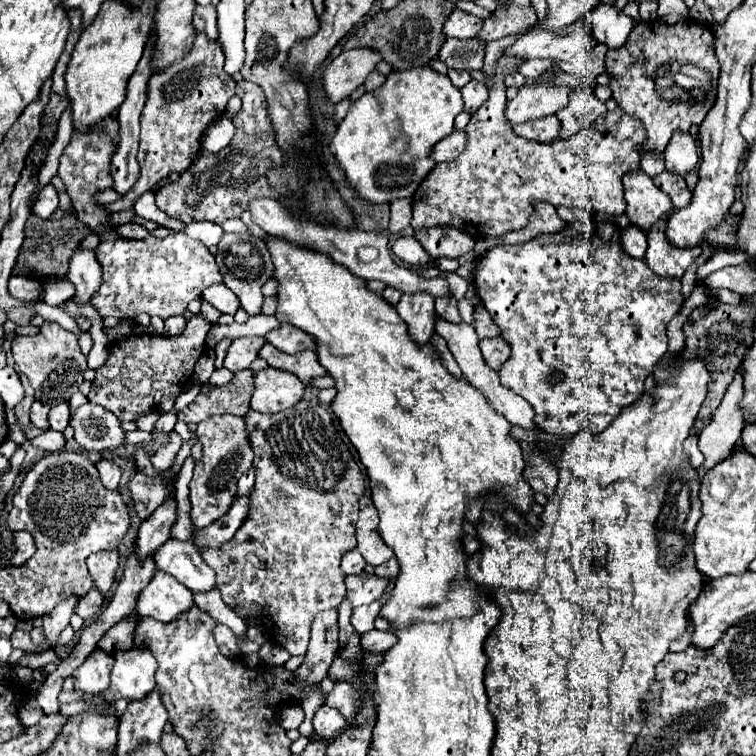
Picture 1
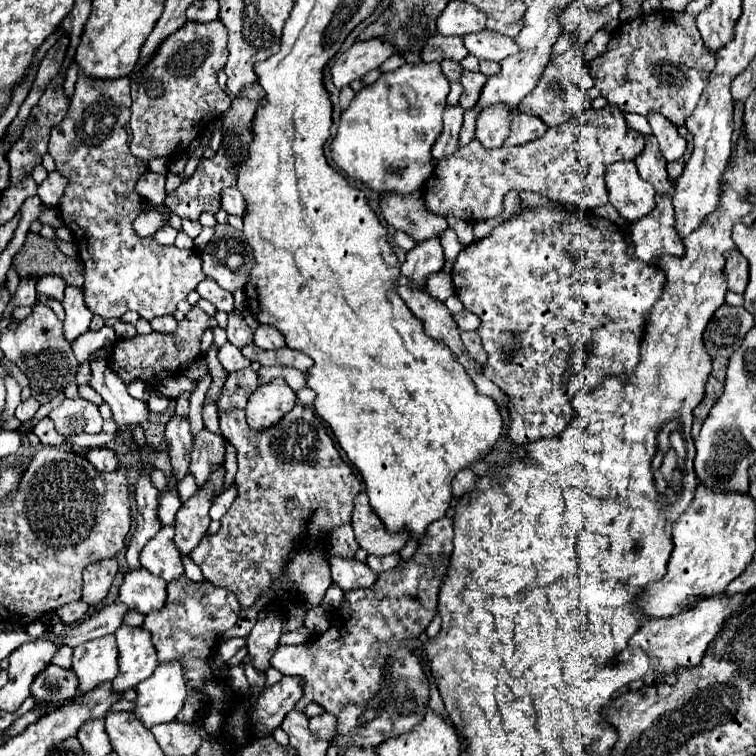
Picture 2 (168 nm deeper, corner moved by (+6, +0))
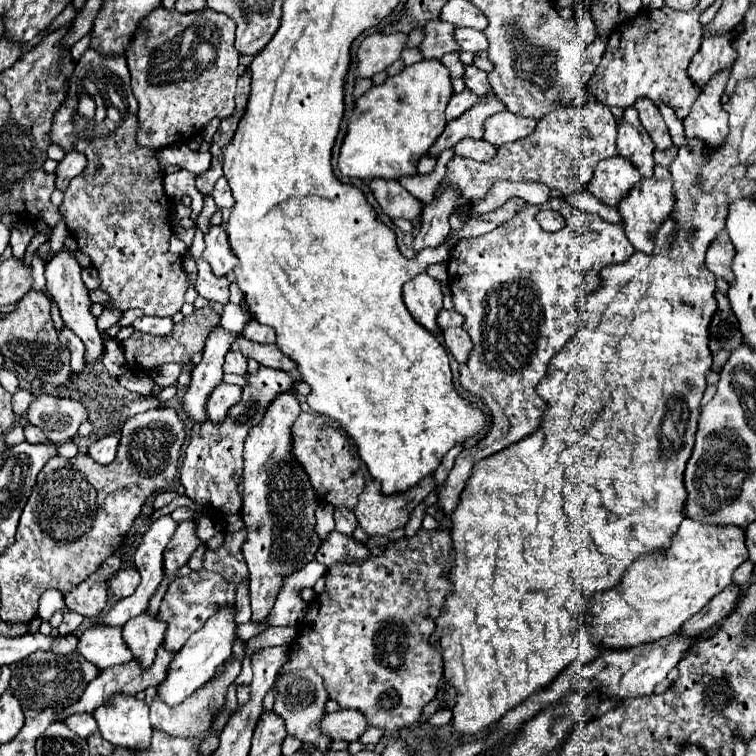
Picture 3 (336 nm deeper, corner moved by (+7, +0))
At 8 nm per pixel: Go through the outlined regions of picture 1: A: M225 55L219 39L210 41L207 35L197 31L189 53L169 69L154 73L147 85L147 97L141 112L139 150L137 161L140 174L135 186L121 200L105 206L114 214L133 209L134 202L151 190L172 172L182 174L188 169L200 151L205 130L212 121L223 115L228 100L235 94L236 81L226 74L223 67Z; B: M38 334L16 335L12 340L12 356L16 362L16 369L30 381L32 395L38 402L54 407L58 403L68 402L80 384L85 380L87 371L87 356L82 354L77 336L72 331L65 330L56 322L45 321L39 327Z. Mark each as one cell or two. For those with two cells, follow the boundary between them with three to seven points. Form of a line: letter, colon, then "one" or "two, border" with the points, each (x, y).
A: one
B: one

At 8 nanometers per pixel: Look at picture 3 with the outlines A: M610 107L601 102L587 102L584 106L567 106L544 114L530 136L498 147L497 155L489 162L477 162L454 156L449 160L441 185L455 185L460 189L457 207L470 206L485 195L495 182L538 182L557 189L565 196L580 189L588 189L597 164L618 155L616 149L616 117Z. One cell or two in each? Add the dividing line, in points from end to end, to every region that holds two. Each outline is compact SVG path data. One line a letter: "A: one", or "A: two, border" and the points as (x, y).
A: one

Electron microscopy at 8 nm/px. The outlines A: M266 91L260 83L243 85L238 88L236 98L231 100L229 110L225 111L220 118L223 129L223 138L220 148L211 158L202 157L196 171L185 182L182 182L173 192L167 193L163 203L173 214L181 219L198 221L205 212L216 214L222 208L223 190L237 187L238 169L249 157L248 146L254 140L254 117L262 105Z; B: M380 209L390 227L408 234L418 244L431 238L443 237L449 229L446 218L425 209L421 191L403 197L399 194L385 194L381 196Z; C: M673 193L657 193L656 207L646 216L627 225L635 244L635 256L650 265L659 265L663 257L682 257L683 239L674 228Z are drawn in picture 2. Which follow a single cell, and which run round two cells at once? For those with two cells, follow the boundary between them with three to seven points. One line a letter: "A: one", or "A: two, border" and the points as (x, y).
A: one
B: one
C: one

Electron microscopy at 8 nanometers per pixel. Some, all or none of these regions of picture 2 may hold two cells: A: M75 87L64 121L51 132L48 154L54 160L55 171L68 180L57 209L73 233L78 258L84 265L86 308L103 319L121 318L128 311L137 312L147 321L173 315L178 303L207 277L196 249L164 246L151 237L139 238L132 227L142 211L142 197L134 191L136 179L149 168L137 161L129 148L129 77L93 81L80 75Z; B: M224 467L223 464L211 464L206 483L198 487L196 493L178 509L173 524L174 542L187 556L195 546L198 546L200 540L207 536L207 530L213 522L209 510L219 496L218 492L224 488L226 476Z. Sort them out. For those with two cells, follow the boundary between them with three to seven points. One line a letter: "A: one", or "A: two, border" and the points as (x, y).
A: one
B: one

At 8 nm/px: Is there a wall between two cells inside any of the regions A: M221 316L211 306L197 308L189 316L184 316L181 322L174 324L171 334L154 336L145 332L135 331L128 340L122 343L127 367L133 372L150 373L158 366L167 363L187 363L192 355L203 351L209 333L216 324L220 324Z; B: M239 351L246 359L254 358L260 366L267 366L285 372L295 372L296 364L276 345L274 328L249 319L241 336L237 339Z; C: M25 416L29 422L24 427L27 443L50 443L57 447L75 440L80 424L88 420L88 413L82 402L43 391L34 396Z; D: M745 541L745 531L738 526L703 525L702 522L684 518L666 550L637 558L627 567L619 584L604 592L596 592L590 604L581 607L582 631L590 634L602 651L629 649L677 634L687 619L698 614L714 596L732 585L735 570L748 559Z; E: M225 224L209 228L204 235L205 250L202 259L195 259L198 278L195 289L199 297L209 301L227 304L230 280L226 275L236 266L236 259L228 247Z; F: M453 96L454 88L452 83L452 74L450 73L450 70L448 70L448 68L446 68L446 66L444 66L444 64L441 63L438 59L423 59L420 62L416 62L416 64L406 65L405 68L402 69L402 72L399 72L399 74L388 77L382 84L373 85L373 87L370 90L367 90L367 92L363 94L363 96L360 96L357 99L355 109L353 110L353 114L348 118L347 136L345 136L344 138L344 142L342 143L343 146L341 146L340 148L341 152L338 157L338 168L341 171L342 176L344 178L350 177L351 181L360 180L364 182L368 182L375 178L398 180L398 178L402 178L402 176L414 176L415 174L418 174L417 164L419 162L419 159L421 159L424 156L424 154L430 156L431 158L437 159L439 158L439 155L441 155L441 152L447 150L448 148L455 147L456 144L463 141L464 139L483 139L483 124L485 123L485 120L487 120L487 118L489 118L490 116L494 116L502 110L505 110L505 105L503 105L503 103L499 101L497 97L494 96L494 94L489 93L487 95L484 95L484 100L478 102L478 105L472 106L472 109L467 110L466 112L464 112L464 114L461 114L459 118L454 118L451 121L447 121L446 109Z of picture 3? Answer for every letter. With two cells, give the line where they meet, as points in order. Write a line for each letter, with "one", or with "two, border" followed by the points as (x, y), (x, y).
A: one
B: two, border (241, 336), (259, 343), (275, 343)
C: two, border (29, 425), (32, 424), (38, 427), (48, 442)
D: one
E: two, border (202, 259), (216, 275), (225, 277)
F: two, border (448, 121), (437, 137), (426, 153)

